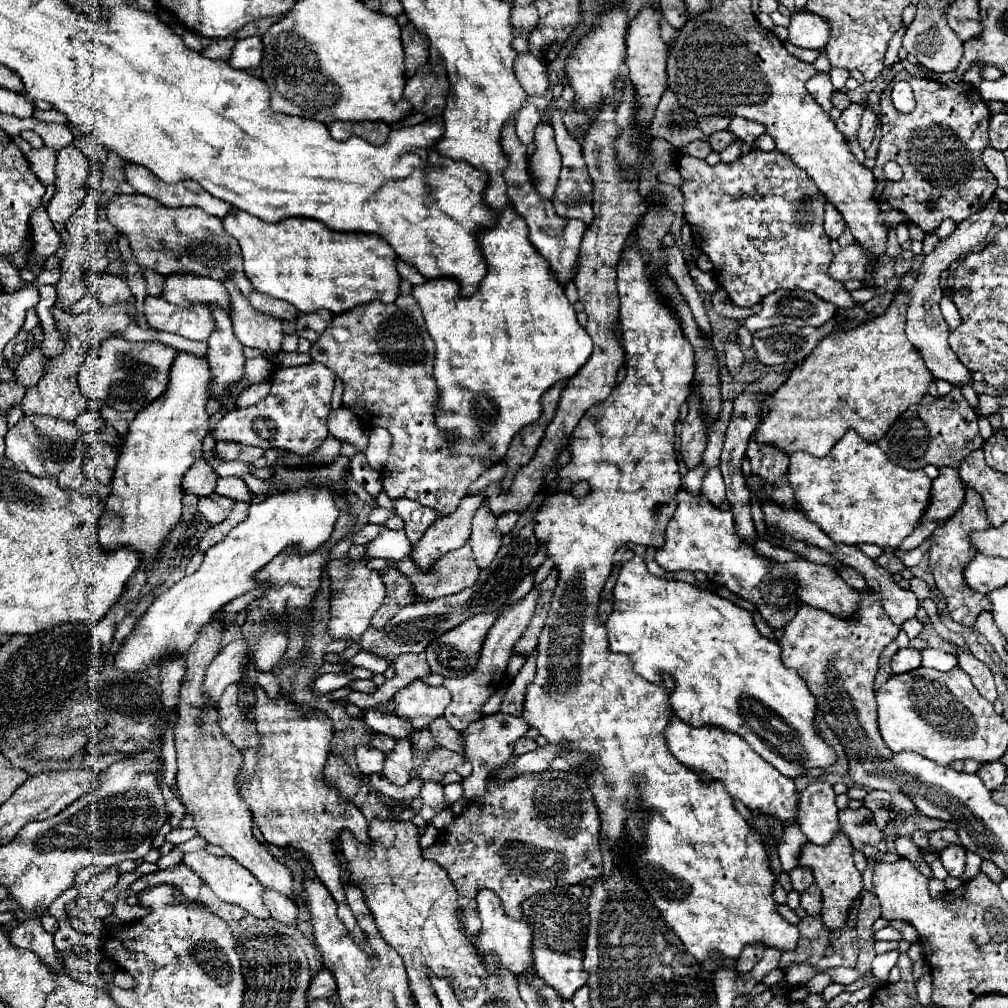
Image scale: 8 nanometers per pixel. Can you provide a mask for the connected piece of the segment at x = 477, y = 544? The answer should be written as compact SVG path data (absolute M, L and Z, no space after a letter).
M487 502L481 504L473 516L471 544L473 544L473 554L479 568L489 566L501 546L501 532L495 526L495 516Z

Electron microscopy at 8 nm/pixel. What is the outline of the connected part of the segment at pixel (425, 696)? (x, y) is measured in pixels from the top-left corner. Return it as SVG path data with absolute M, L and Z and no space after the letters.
M413 680L393 696L395 714L409 722L415 730L429 726L437 716L441 716L449 700L451 696L447 688L435 688L425 684L423 680Z

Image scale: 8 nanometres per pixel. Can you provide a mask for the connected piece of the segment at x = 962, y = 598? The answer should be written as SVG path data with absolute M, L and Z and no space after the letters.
M965 486L965 502L949 520L945 520L945 524L935 528L933 546L929 550L929 570L933 572L939 592L947 600L947 612L953 616L955 622L959 622L963 626L975 626L977 616L983 610L991 608L989 598L985 594L973 592L961 576L961 568L965 568L965 564L977 554L977 552L973 552L973 548L969 544L969 532L981 530L981 528L989 528L989 524L985 520L985 512L983 512L983 500L981 500L981 496L977 496L977 492L973 492L971 486Z

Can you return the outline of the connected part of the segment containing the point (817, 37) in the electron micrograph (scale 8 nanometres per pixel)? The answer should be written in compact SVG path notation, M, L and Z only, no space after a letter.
M797 12L789 24L789 42L801 48L825 48L831 36L831 24L827 18L813 12Z

